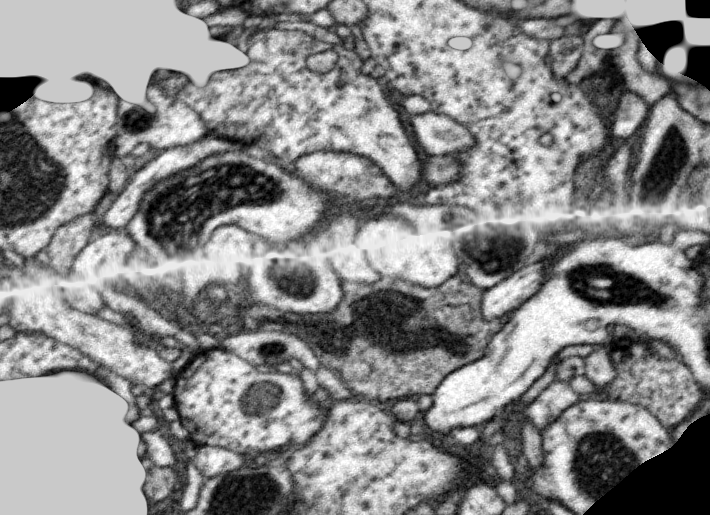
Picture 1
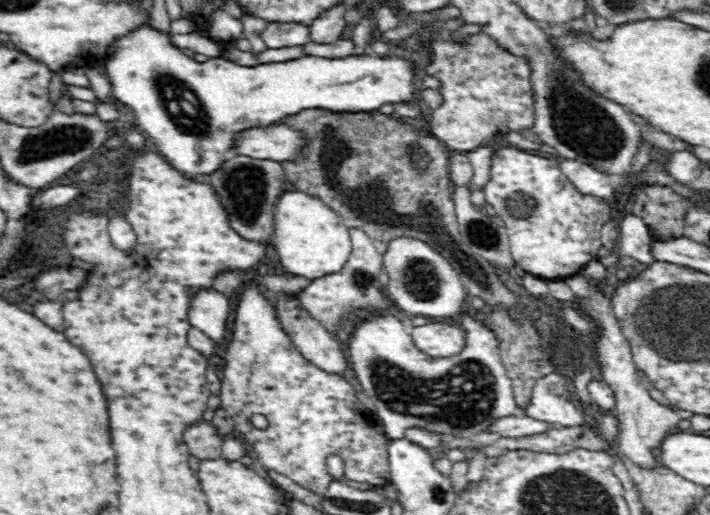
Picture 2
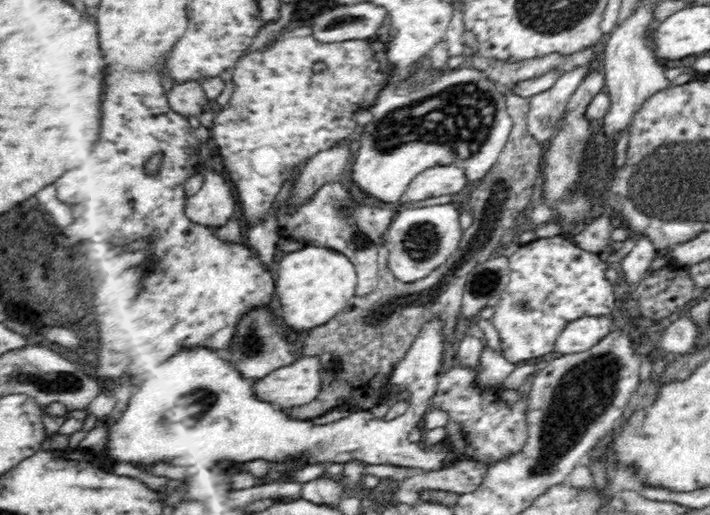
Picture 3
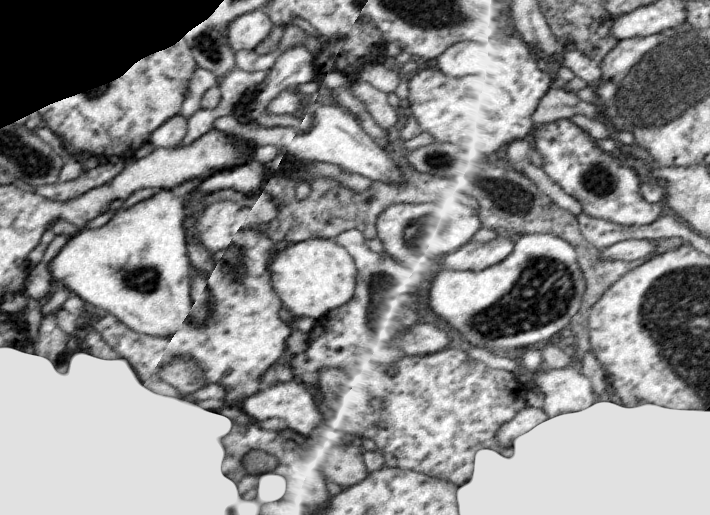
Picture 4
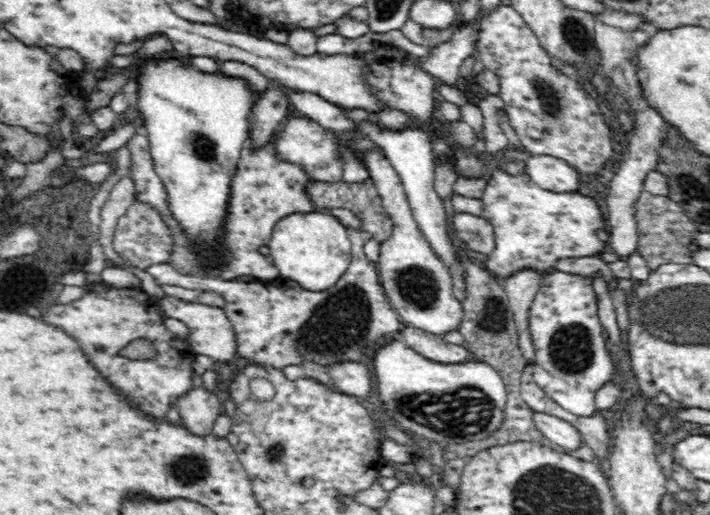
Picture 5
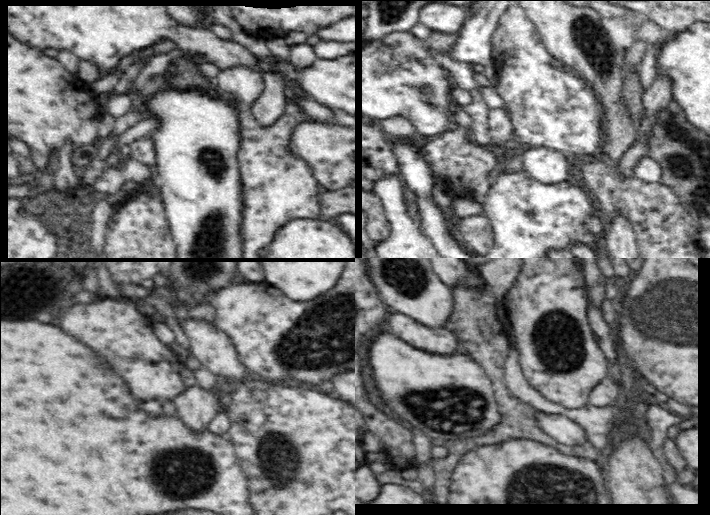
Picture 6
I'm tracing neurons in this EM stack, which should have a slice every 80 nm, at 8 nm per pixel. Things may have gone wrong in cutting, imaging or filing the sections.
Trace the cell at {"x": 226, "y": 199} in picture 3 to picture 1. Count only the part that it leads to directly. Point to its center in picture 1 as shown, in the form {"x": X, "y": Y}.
{"x": 438, "y": 135}

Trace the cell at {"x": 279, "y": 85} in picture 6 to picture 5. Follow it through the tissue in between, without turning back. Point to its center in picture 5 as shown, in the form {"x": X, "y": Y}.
{"x": 269, "y": 113}

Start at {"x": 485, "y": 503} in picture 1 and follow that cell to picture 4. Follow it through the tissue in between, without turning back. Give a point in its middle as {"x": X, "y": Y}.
{"x": 245, "y": 31}

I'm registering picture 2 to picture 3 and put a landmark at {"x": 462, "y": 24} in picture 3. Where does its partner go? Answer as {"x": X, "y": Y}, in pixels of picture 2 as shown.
{"x": 460, "y": 492}

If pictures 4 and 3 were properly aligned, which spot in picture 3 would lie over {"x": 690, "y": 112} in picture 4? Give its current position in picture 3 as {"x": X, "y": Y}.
{"x": 682, "y": 140}

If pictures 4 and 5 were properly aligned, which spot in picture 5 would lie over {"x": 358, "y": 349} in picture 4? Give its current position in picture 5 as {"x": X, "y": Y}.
{"x": 299, "y": 324}

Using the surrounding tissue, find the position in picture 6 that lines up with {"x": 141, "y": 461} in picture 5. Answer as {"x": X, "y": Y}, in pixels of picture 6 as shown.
{"x": 140, "y": 467}

